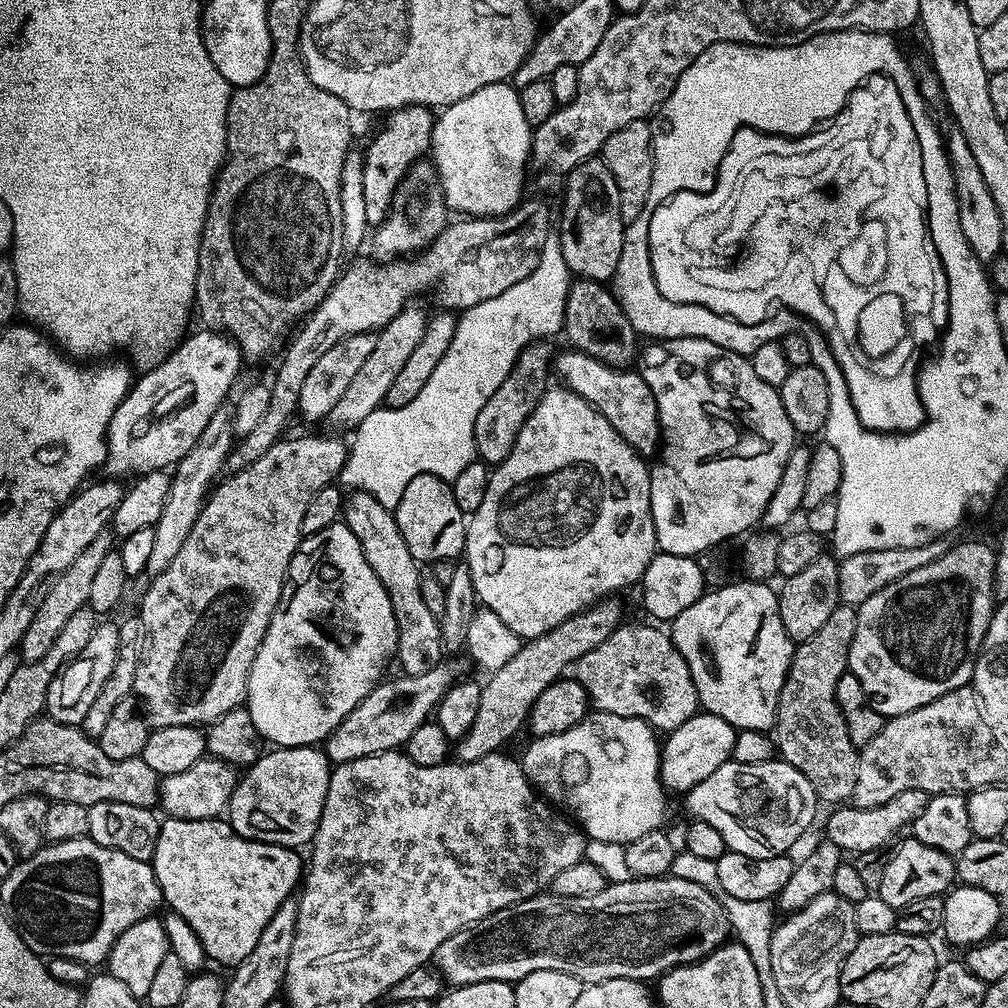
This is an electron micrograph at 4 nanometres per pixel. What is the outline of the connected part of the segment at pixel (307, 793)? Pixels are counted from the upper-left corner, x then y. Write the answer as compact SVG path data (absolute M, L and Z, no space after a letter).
M276 746L268 751L247 765L245 772L248 773L239 777L234 794L228 799L226 819L232 829L247 840L293 850L303 849L303 844L304 847L311 845L318 830L333 765L324 751L316 746Z

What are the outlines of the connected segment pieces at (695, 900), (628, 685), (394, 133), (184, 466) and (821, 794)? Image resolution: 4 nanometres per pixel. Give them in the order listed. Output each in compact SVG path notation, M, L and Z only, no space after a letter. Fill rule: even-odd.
M671 874L646 876L609 883L598 894L590 894L590 898L541 894L498 910L471 928L446 938L438 946L434 967L452 986L491 980L515 982L526 978L526 974L534 974L534 970L562 970L562 974L574 974L585 985L610 978L652 982L672 968L693 964L710 955L729 936L727 912L717 893Z
M621 623L606 642L576 661L575 679L582 682L595 711L642 718L657 730L682 726L700 708L698 690L686 658L678 654L671 635L660 629L663 627L628 623Z
M407 104L404 108L398 108L387 113L388 121L384 129L368 144L368 149L363 149L364 173L362 174L362 195L366 198L366 218L369 225L379 226L388 216L394 202L394 194L402 182L402 178L410 170L410 166L416 161L425 159L429 155L432 146L432 131L436 125L436 116L433 109L422 104Z
M225 402L216 411L214 418L210 418L206 430L202 430L202 438L194 442L194 450L190 450L190 454L186 454L186 458L182 458L179 464L175 465L171 473L170 494L166 494L166 506L162 506L162 518L158 518L158 522L154 525L154 550L150 553L150 562L146 562L144 567L144 572L149 577L162 574L162 570L166 570L170 562L174 562L178 550L182 550L182 542L186 542L186 534L190 534L202 510L210 489L225 471L228 456L234 447L233 415L233 405Z
M839 604L814 638L795 645L778 698L774 743L779 759L794 766L794 770L808 779L821 805L840 806L851 801L854 782L858 782L860 754L854 742L850 742L846 718L842 718L836 697L838 678L848 671L850 642L854 642L857 626L856 608L851 604Z

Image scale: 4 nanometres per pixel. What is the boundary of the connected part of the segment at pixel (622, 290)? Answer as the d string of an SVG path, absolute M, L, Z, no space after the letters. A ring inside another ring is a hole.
M631 223L625 227L624 245L614 277L614 293L636 333L644 338L672 340L672 300L658 284L660 278L654 262L654 246L648 242L648 236L652 234L640 234Z

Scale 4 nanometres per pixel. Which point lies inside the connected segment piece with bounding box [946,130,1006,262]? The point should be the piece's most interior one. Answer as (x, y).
(981, 224)

